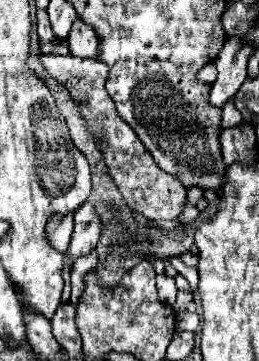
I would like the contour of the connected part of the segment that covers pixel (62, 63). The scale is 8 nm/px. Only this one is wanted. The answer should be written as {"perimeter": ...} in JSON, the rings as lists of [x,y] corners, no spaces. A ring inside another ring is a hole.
{"perimeter":[[[49,54],[49,56],[39,56],[39,62],[43,64],[47,76],[63,84],[69,90],[73,102],[79,106],[79,114],[87,122],[87,132],[93,134],[97,148],[103,154],[103,160],[109,168],[109,176],[117,184],[127,206],[149,220],[175,220],[183,210],[183,204],[187,200],[187,190],[181,182],[177,182],[177,178],[165,174],[153,162],[153,156],[145,150],[145,146],[131,130],[131,126],[115,112],[115,104],[105,90],[109,68],[99,60],[77,58],[77,56]]]}

